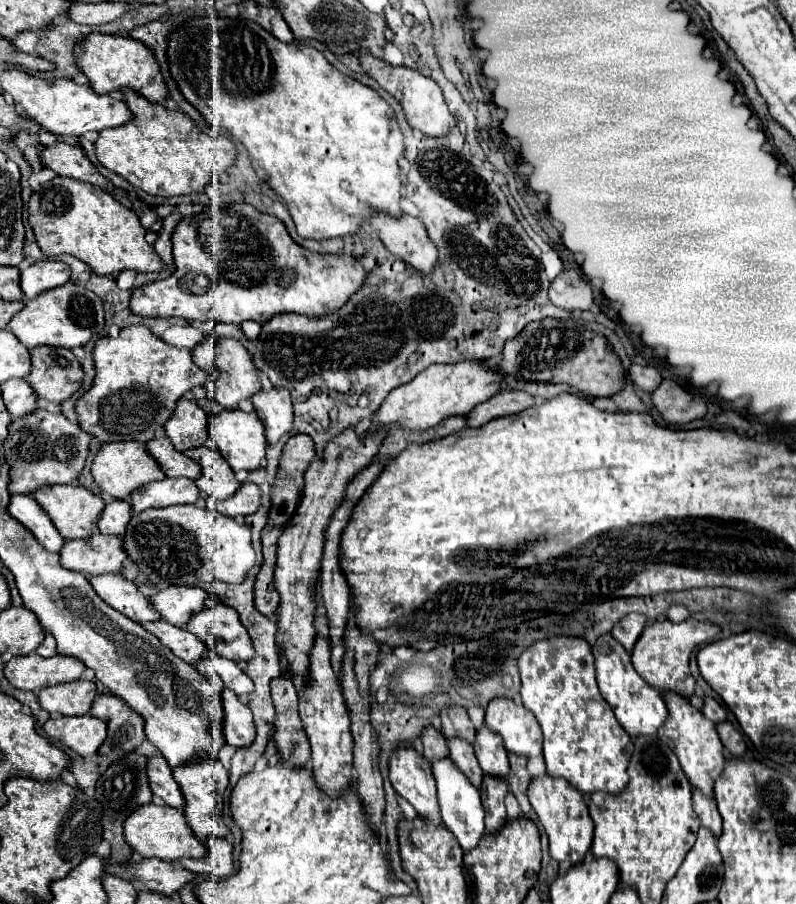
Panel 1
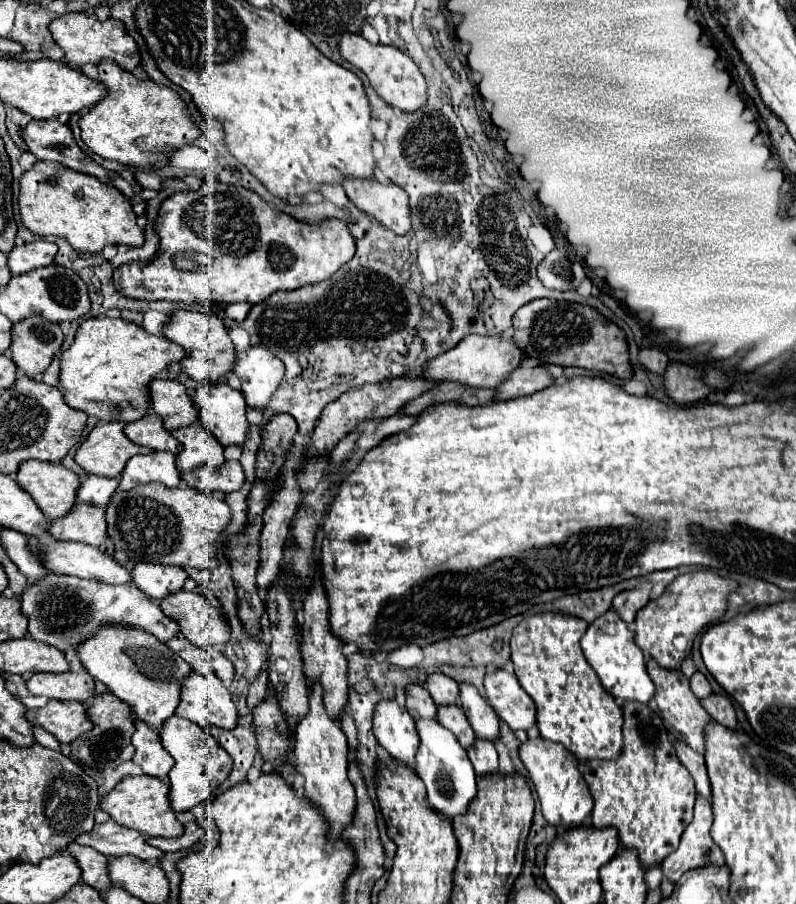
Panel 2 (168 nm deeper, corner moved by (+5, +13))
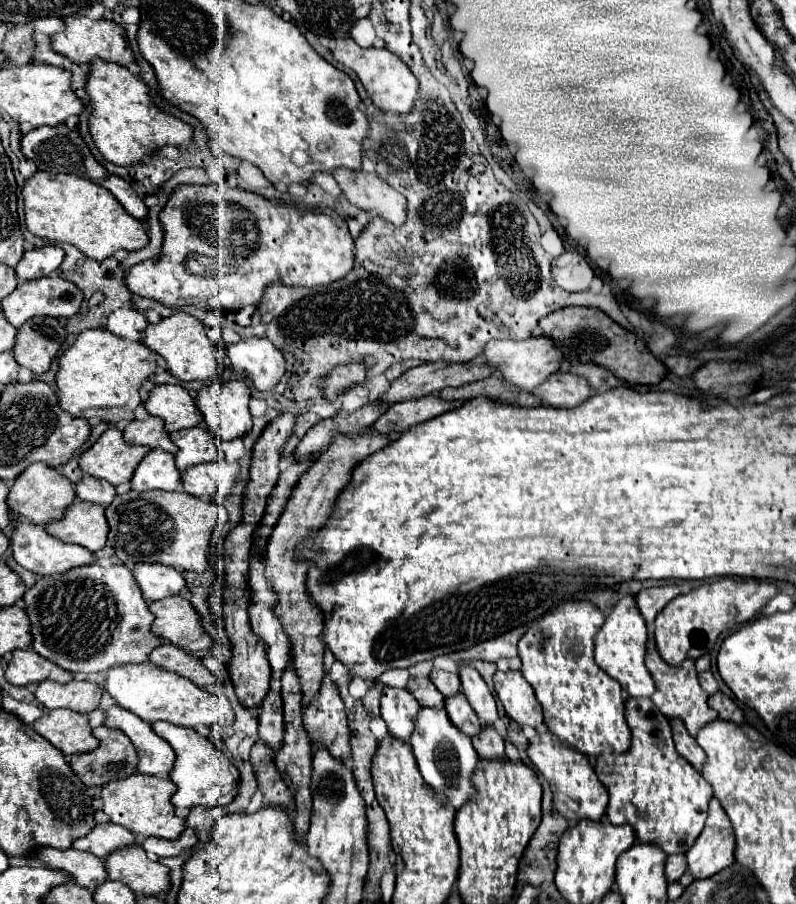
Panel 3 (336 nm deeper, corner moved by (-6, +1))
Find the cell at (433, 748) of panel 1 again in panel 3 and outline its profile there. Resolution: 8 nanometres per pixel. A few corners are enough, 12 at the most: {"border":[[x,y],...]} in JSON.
{"border":[[411,677],[407,691],[421,707],[445,707],[429,677]]}

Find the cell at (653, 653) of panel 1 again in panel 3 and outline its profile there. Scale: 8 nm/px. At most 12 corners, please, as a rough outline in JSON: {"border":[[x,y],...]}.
{"border":[[717,579],[675,597],[655,647],[679,667],[749,621],[777,587]]}

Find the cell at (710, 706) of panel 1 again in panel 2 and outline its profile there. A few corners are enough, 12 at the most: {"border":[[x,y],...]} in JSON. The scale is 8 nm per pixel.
{"border":[[700,671],[692,675],[690,687],[700,699],[712,693]]}

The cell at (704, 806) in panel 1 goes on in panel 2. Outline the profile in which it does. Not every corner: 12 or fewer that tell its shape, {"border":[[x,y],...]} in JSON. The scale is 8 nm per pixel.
{"border":[[674,741],[682,765],[692,773],[696,791],[710,797],[704,755],[684,741]]}

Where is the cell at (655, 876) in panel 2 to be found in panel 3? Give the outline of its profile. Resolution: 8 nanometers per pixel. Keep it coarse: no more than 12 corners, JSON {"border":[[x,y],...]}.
{"border":[[685,855],[667,857],[665,877],[669,883],[685,873]]}

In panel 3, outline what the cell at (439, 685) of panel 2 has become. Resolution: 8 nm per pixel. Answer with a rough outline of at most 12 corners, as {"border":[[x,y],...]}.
{"border":[[433,669],[429,679],[443,697],[461,693],[457,673]]}

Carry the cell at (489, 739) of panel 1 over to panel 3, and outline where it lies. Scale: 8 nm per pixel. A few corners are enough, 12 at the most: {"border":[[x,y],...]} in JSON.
{"border":[[461,667],[461,691],[483,725],[499,719],[495,699],[473,667]]}

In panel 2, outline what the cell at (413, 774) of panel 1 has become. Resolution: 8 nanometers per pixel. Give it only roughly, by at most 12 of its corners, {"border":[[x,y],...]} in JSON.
{"border":[[396,699],[374,709],[374,735],[414,767],[420,745],[414,719]]}

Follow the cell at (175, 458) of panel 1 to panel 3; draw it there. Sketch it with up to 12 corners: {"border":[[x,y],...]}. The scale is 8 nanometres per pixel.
{"border":[[159,417],[135,419],[123,439],[177,453]]}

